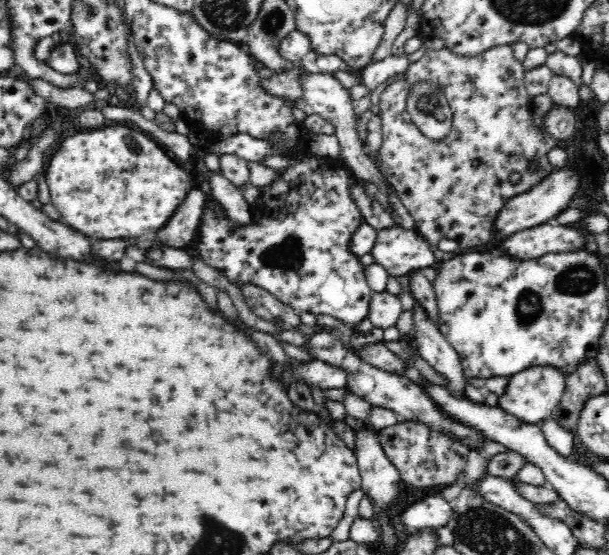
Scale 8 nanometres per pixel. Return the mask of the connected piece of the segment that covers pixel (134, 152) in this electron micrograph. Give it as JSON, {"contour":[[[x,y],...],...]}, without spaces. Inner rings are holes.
{"contour":[[[118,125],[66,137],[44,173],[62,223],[84,235],[118,239],[156,233],[168,223],[191,188],[188,173],[176,163],[140,131]]]}

